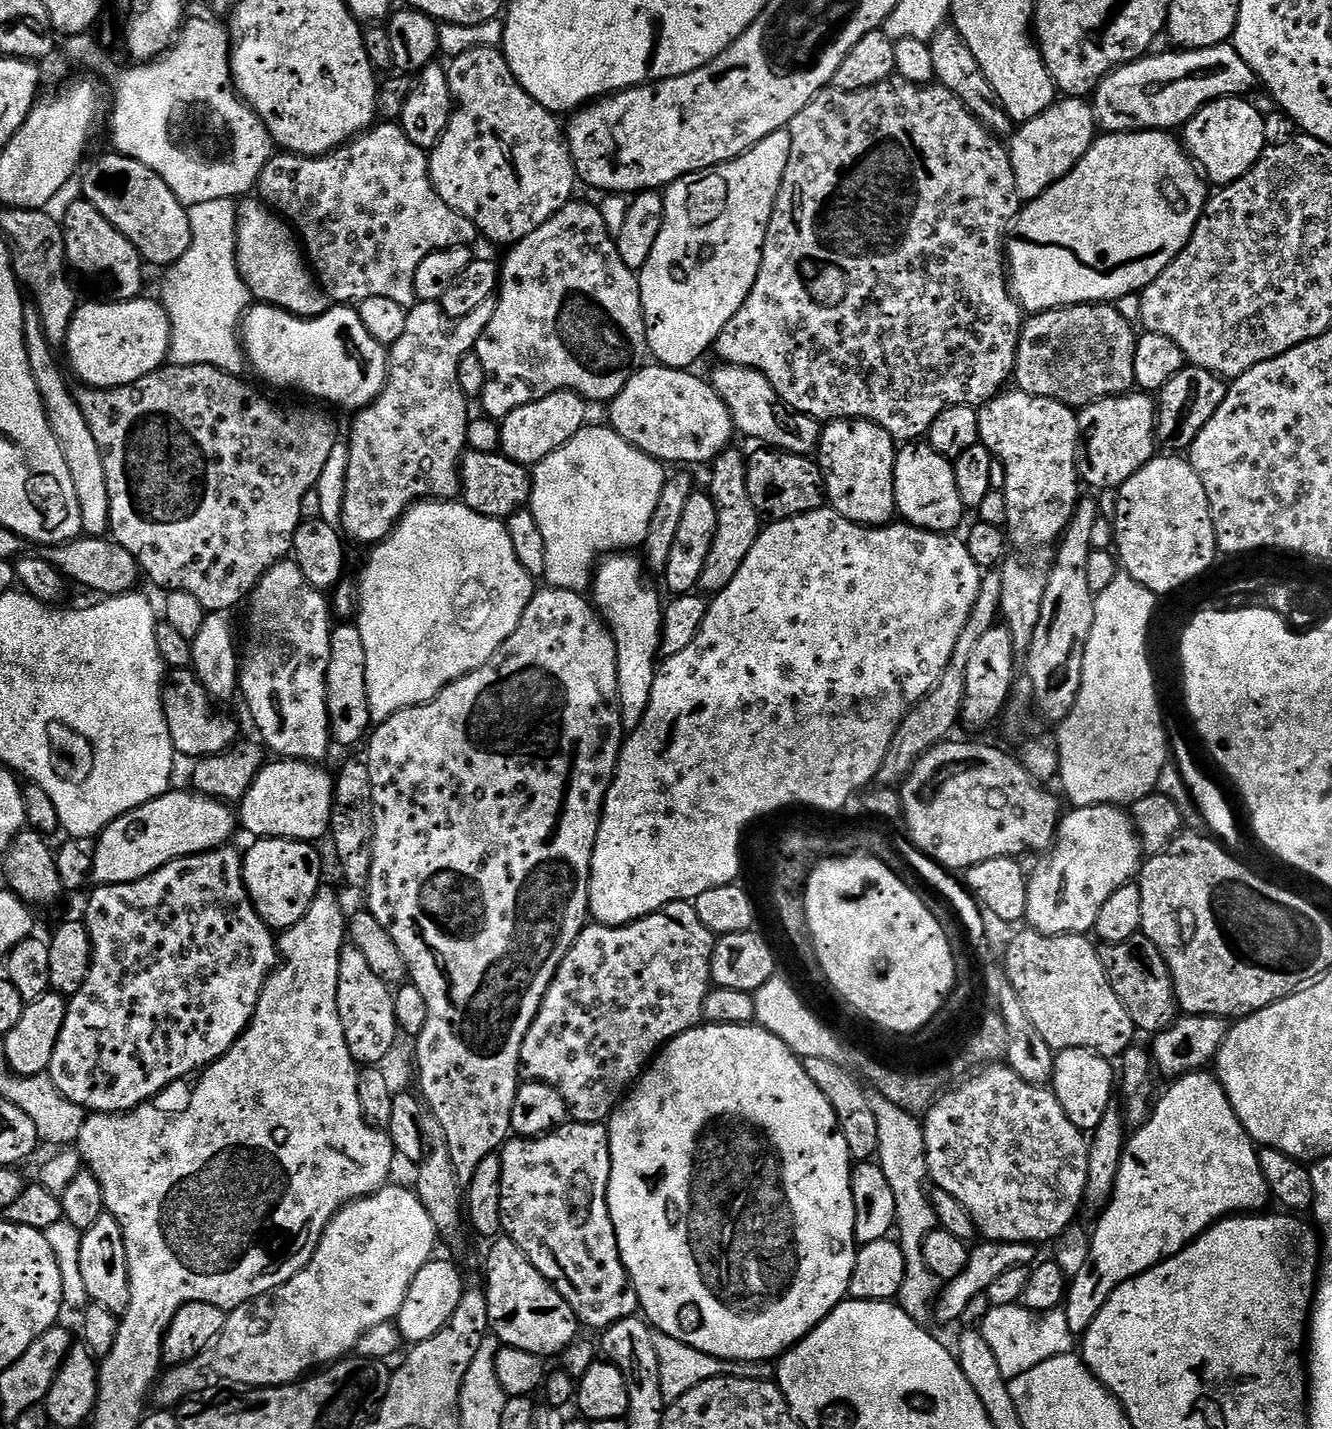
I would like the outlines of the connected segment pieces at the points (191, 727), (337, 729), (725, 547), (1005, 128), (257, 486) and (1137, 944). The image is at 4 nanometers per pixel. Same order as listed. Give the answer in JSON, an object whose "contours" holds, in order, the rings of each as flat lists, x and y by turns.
{"contours":[[[191,667,173,668,164,682,164,713,170,726,170,738,181,757,203,758,224,752,237,743,240,728,224,712,212,713,214,698]],[[337,623,330,638,330,666,326,674,326,690,328,691,328,726,332,730,333,741,339,744,356,744,369,735,374,721,370,710,370,698,366,684,366,646,362,646,362,634,355,623]],[[736,446,725,448,724,453,717,456,710,465,712,471,712,488,710,495,718,510,718,530,710,550,710,558,706,558,706,566,702,570,699,587,705,593,715,594,726,590,730,582,734,582,734,574,742,570,742,562,746,562,746,554,754,546,754,542,762,531,762,513,754,506,750,498,750,490,746,490,746,470,748,461,745,453,740,453]],[[945,26,938,30,938,34,930,42,930,55,934,58,936,80,943,84,946,90,953,92,989,132,1004,138,1004,135,1007,137,1013,131,1014,122,1002,106,994,86,990,86,986,74,982,74,978,58,974,58,970,46,966,46,966,38,962,38,955,26]],[[172,364,146,374,146,378,138,378,138,382,133,384,117,388,84,386,76,392,78,406,90,426,90,434,94,434,94,440,102,450,102,462,106,466,106,488,110,494,112,518,111,539,138,561,147,579,149,576,158,587,168,592,194,594,194,598,202,602,205,613,231,613,231,608,238,607,243,600,245,603,256,589,258,581,291,553,294,534,304,520,302,498,315,489,318,478,322,478,322,469,330,458,330,450,334,450,338,442,336,424,326,413,315,412,312,408,283,408,270,397,263,396,254,385,238,377,205,364]],[[1138,934,1134,938,1126,938,1126,942,1107,945,1102,959,1110,986,1114,986,1114,994,1118,994,1120,1001,1128,1008,1132,1021,1141,1033,1155,1034,1176,1023,1180,1012,1176,987,1166,966,1166,958,1162,958,1158,946,1154,946,1148,936]]]}

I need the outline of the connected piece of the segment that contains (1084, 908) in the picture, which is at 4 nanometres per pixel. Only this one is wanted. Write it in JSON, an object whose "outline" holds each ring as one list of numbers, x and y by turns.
{"outline":[[1095,804,1089,808,1072,808,1061,819,1056,842,1036,869,1031,869,1026,894,1026,920,1043,936,1088,934,1095,929,1098,913,1106,898,1122,886,1133,883,1142,867,1142,845,1131,815,1115,804]]}

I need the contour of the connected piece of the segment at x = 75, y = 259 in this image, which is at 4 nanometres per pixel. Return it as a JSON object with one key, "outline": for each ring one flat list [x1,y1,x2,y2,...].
{"outline":[[77,198,62,215,64,226,64,241,66,242,66,254,69,265,76,268,84,276,89,276,92,280,97,280,106,291,109,297,117,301,135,300,141,295,144,288,144,268,146,261,140,252,98,210,89,200]]}

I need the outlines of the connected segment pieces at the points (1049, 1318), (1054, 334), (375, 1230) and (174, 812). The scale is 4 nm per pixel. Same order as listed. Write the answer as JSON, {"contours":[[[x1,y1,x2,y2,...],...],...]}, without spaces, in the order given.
{"contours":[[[1020,1304,989,1307,980,1331,994,1352,1002,1376,1009,1382,1052,1357,1071,1355,1075,1351,1076,1337,1062,1308,1037,1314]],[[1112,302,1071,304,1065,308,1051,308,1048,312,1029,315,1020,330,1015,387,1031,396,1057,400,1073,410,1087,408,1107,396,1122,396,1125,392,1133,391,1136,388,1134,356,1138,332,1132,328,1135,328,1133,321,1124,318]],[[392,1182,378,1189,374,1194,364,1196,361,1200,355,1200,353,1204,346,1205,328,1223,320,1239,320,1244,316,1247,314,1258,310,1258,310,1262,302,1271,294,1274,294,1278,290,1278,290,1282,278,1286,273,1292,255,1296,253,1300,248,1300,242,1306,231,1309,227,1313,224,1321,224,1329,220,1331,220,1336,211,1348,200,1353,199,1356,194,1357,192,1360,187,1360,184,1364,169,1367,161,1375,160,1379,154,1385,154,1400,160,1403,157,1405,161,1409,172,1410,183,1404,185,1400,190,1400,207,1393,204,1392,207,1388,217,1387,216,1389,219,1389,221,1386,259,1386,262,1388,274,1388,277,1384,295,1384,297,1380,301,1379,305,1374,311,1373,317,1366,327,1366,341,1358,347,1357,355,1349,356,1344,362,1338,362,1334,366,1334,374,1326,382,1326,382,1322,386,1322,387,1320,395,1321,396,1315,402,1310,402,1302,406,1302,406,1294,410,1290,410,1282,414,1282,418,1270,422,1270,422,1266,426,1266,428,1261,433,1259,435,1252,432,1251,435,1250,436,1244,438,1245,436,1224,430,1218,426,1206,422,1206,422,1202,418,1199,415,1191,411,1187,399,1188,395,1182]],[[195,790,176,791,164,792,158,798,122,814,122,818,110,822,110,826,100,833,95,841,96,848,94,847,92,852,92,879,97,885,129,884,141,880,175,860,225,847,231,841,228,839,235,834,236,828,238,832,237,813,235,811,232,813,228,809,231,807,225,801,217,800,214,796,202,796]]]}

